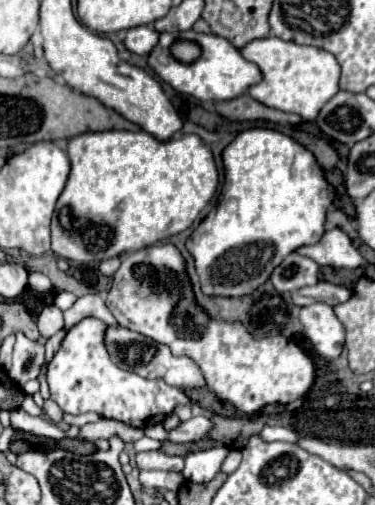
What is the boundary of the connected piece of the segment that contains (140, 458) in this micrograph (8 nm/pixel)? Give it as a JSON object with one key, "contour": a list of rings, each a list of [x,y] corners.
{"contour":[[[139,452],[135,458],[137,466],[141,470],[171,470],[181,472],[183,470],[183,458],[181,456],[167,456],[163,452]]]}

